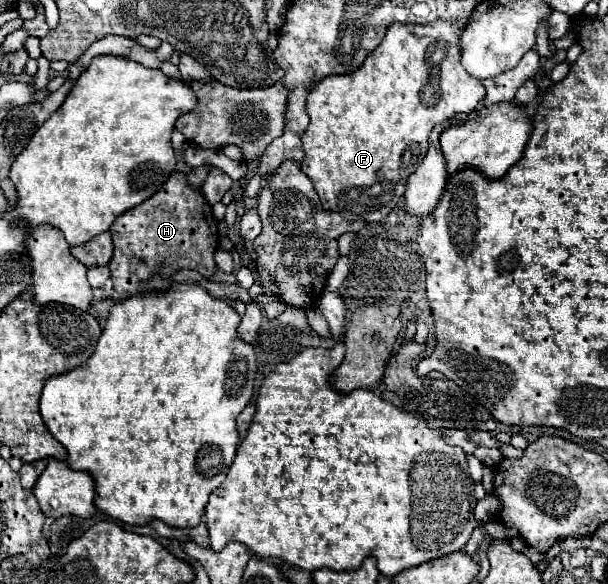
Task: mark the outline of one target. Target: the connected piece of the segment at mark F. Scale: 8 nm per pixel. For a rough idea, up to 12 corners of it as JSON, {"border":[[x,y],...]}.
{"border":[[465,23],[389,27],[311,89],[301,171],[381,223],[429,131],[485,97]]}

